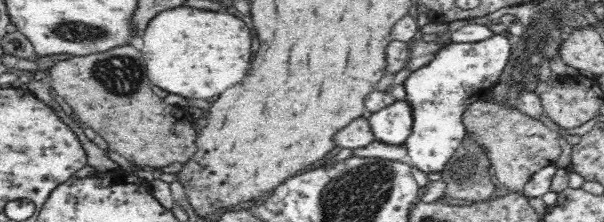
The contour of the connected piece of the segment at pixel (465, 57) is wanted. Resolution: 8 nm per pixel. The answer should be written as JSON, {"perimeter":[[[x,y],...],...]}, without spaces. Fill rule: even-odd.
{"perimeter":[[[492,34],[481,42],[443,43],[434,57],[404,82],[405,102],[412,112],[412,131],[404,145],[410,164],[428,173],[443,170],[466,137],[462,116],[472,102],[486,101],[511,56],[510,37]]]}

